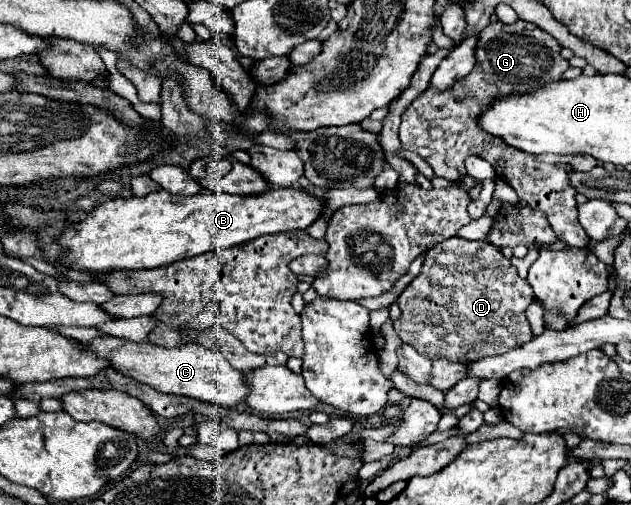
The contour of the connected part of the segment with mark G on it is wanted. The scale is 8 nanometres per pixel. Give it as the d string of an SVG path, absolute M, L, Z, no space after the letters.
M516 21L512 25L490 23L478 33L474 59L474 69L464 79L456 81L442 93L436 93L434 87L428 87L408 105L398 129L402 147L418 153L434 169L434 175L448 181L458 181L464 177L466 157L484 157L494 167L496 177L506 181L522 201L526 201L532 209L540 209L546 213L560 241L570 247L586 247L590 239L578 223L574 201L576 191L568 181L568 171L556 165L538 163L534 155L512 149L502 139L492 137L476 127L478 115L490 107L494 97L514 93L522 95L540 89L540 85L546 85L550 81L558 81L570 67L568 61L560 57L560 43L552 35L526 21Z

